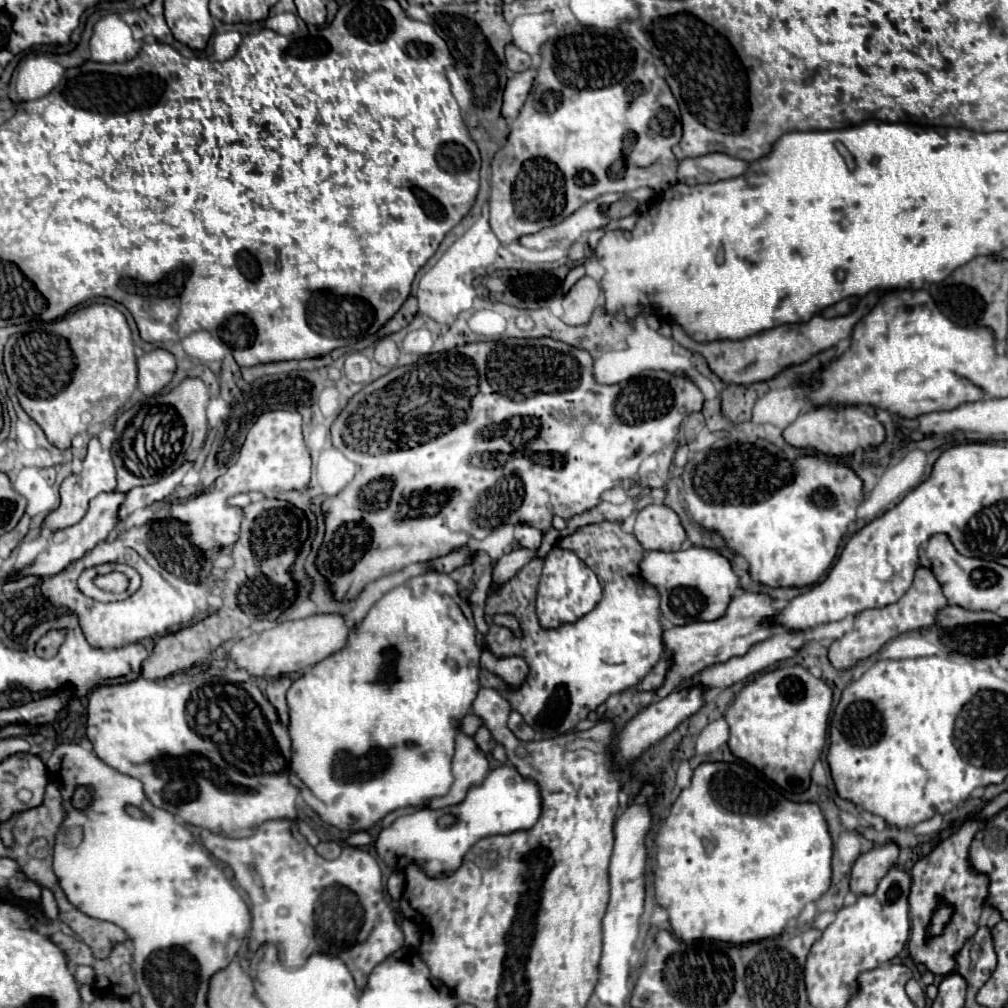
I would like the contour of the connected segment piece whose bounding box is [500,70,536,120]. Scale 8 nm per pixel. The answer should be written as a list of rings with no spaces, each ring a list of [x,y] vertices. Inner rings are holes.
[[[524,70],[524,72],[518,72],[516,76],[512,76],[508,82],[506,82],[506,88],[504,88],[504,96],[502,96],[502,110],[500,114],[506,118],[506,120],[512,120],[518,116],[530,88],[532,88],[532,80],[536,76],[536,70]]]

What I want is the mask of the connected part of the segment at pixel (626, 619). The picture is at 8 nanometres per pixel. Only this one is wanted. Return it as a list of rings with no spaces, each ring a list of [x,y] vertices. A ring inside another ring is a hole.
[[[600,522],[578,528],[574,534],[564,536],[556,544],[558,548],[572,550],[584,560],[598,576],[602,586],[602,600],[592,612],[582,616],[574,624],[562,624],[554,630],[544,630],[536,622],[534,596],[540,580],[544,558],[534,556],[514,578],[504,584],[490,586],[492,594],[486,598],[486,614],[512,612],[520,620],[522,638],[516,638],[508,628],[494,626],[486,634],[486,648],[498,656],[522,656],[530,666],[524,684],[516,690],[494,672],[482,670],[480,684],[494,688],[504,696],[512,710],[520,712],[526,724],[546,738],[560,736],[566,730],[576,728],[580,720],[586,720],[588,712],[596,710],[610,694],[624,692],[636,686],[646,672],[650,672],[660,656],[664,656],[664,626],[660,614],[658,590],[640,578],[640,562],[644,548],[634,534],[622,530],[620,522]],[[550,714],[550,716],[544,716]]]

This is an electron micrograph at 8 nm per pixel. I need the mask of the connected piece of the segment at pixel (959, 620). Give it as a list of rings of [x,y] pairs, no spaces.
[[[944,606],[936,612],[936,624],[942,628],[958,626],[958,624],[974,624],[974,622],[1002,622],[1000,616],[992,612],[970,612],[960,606]]]

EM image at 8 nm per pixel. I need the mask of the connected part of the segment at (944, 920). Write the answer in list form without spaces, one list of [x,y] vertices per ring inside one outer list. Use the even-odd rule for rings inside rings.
[[[938,906],[938,910],[936,910],[934,916],[932,916],[928,934],[940,934],[940,932],[944,930],[944,926],[948,924],[950,916],[952,916],[952,908],[950,908],[950,906]]]

